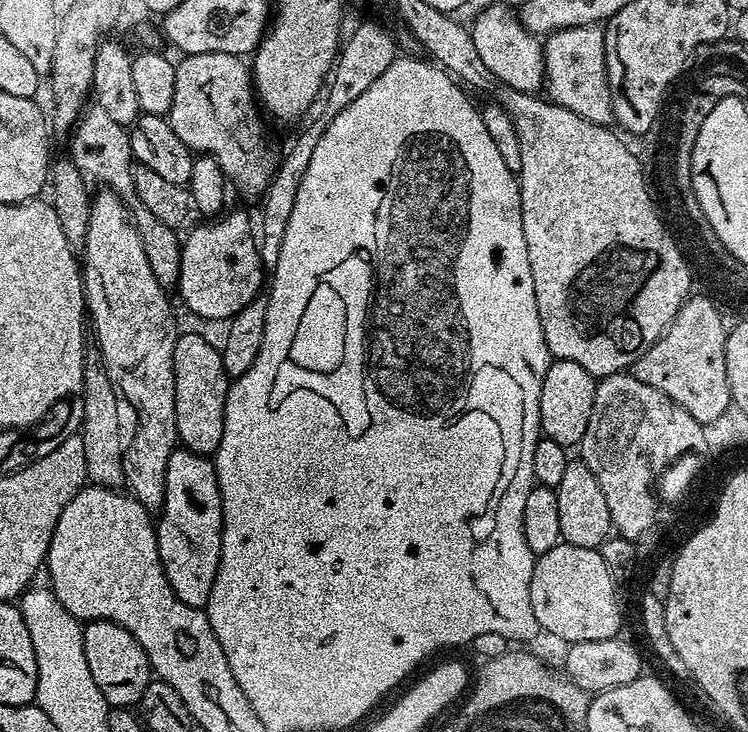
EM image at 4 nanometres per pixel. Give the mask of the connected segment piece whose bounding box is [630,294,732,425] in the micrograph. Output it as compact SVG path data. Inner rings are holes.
M693 294L678 310L675 320L667 332L642 354L632 365L630 372L638 378L638 382L646 382L646 386L654 386L654 390L662 390L675 404L680 404L699 424L708 424L726 414L732 404L730 382L726 378L726 338L729 329L724 328L724 320L720 317L721 309L711 295Z

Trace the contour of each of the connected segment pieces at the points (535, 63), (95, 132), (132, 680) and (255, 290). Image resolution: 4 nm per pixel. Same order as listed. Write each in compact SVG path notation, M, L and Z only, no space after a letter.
M492 4L484 8L470 24L475 49L482 58L483 65L500 79L503 84L519 92L539 93L544 82L544 45L531 32L527 32L518 19L504 4Z
M93 103L85 107L80 119L76 122L76 127L70 133L70 139L72 139L70 158L74 166L78 166L78 174L82 174L85 184L89 186L109 184L113 188L109 189L119 199L125 202L136 200L132 177L134 163L132 138L125 125L114 122L114 118L110 118L110 114L106 114L106 110L102 110L100 104Z
M93 620L83 625L86 663L90 665L90 678L94 678L102 698L112 708L132 708L139 705L146 686L154 679L146 650L138 646L134 634L109 620Z
M231 210L225 211L219 218L209 219L207 222L200 222L196 229L187 237L186 235L182 240L182 247L180 249L180 278L178 281L178 289L180 288L180 300L193 312L196 316L201 316L204 320L222 320L222 322L228 322L233 316L238 314L240 310L255 298L261 295L262 290L260 287L265 287L266 284L266 272L261 267L260 263L260 250L257 241L254 239L254 232L252 236L252 224L248 221L248 216L244 212L231 212Z

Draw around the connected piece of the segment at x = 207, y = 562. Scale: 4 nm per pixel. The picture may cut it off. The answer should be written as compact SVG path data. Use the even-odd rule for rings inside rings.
M183 446L177 447L176 451L170 454L170 462L166 462L164 505L158 509L155 525L158 554L174 594L186 606L207 609L210 590L214 590L214 578L218 574L222 554L222 498L216 477L216 465L209 457L194 454Z

